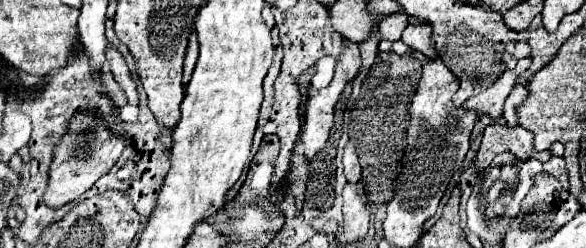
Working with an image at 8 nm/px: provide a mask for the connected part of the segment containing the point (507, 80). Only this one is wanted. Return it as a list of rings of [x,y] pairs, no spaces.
[[[525,57],[525,59],[519,59],[517,67],[515,69],[507,69],[503,71],[493,85],[489,85],[485,91],[481,91],[479,95],[475,97],[469,97],[463,105],[465,109],[473,109],[477,111],[479,115],[485,113],[493,119],[493,123],[497,123],[497,119],[503,115],[503,105],[505,105],[505,99],[507,95],[511,93],[511,89],[517,85],[517,79],[523,71],[529,69],[529,63],[531,59]]]

